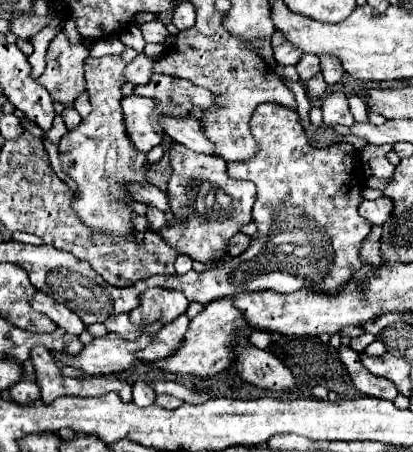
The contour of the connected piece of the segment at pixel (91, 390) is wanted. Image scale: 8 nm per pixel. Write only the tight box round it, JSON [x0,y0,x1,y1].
[30,347,132,403]

